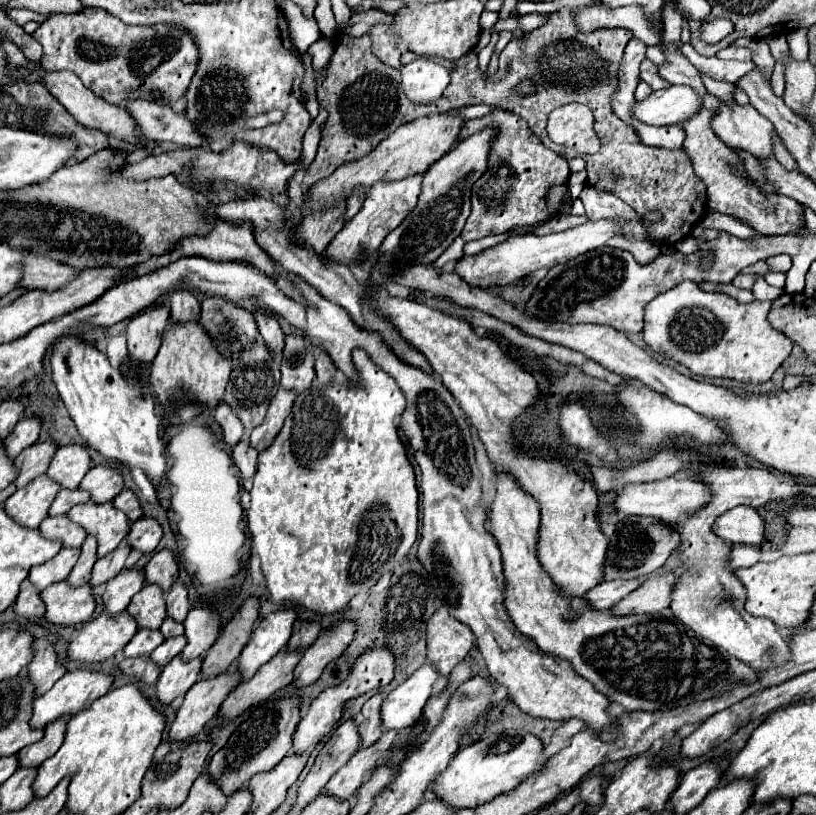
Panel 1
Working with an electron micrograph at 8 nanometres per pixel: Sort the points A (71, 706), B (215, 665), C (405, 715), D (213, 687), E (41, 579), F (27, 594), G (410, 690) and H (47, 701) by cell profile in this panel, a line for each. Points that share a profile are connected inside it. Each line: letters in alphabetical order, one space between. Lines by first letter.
A H
B
C G
D
E
F

